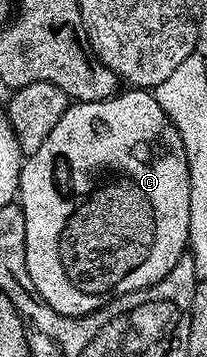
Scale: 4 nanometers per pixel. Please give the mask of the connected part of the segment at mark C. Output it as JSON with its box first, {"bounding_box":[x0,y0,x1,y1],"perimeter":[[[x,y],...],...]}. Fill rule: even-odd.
{"bounding_box":[17,87,191,317],"perimeter":[[[127,87],[115,94],[114,97],[105,99],[104,101],[80,101],[78,103],[68,104],[65,115],[61,115],[61,119],[57,119],[57,127],[53,127],[53,131],[49,131],[49,139],[45,139],[45,143],[41,147],[37,147],[35,153],[30,154],[23,162],[23,170],[19,173],[19,191],[17,194],[17,204],[25,215],[25,267],[29,271],[29,279],[33,279],[33,287],[35,293],[49,307],[53,307],[53,311],[57,311],[66,317],[83,317],[86,313],[92,313],[101,308],[102,305],[112,301],[114,297],[120,297],[122,293],[132,293],[133,291],[141,291],[145,287],[149,287],[153,283],[157,283],[161,279],[165,279],[165,275],[169,275],[169,271],[173,271],[173,267],[177,263],[177,259],[181,259],[183,253],[189,249],[189,191],[191,184],[189,183],[189,167],[187,166],[187,156],[185,155],[185,147],[181,143],[181,135],[177,131],[177,127],[169,119],[169,115],[165,115],[165,111],[161,107],[161,103],[157,103],[154,92],[141,89],[138,87]]]}

